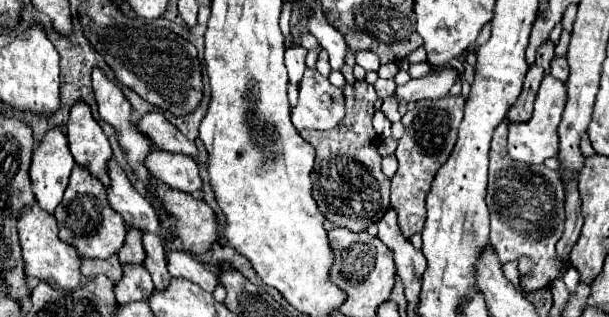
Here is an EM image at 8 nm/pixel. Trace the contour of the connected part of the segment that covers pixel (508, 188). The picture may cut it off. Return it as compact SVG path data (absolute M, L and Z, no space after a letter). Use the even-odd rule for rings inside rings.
M507 124L495 128L489 152L489 186L487 206L491 212L491 244L501 262L529 256L535 268L521 276L521 286L527 292L551 286L561 268L561 258L555 254L555 244L563 234L565 222L565 188L559 170L549 170L539 164L521 164L507 154Z

